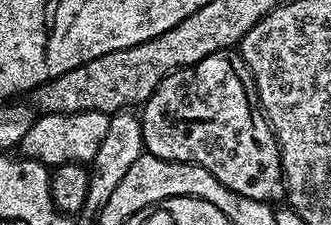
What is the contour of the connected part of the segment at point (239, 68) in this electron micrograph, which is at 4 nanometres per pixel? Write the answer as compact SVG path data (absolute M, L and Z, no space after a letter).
M221 49L218 53L207 55L207 59L199 59L199 63L167 74L140 106L139 116L145 152L152 157L203 167L211 171L223 187L247 199L277 203L280 197L282 200L286 196L281 152L269 120L257 102L255 81L240 52Z

